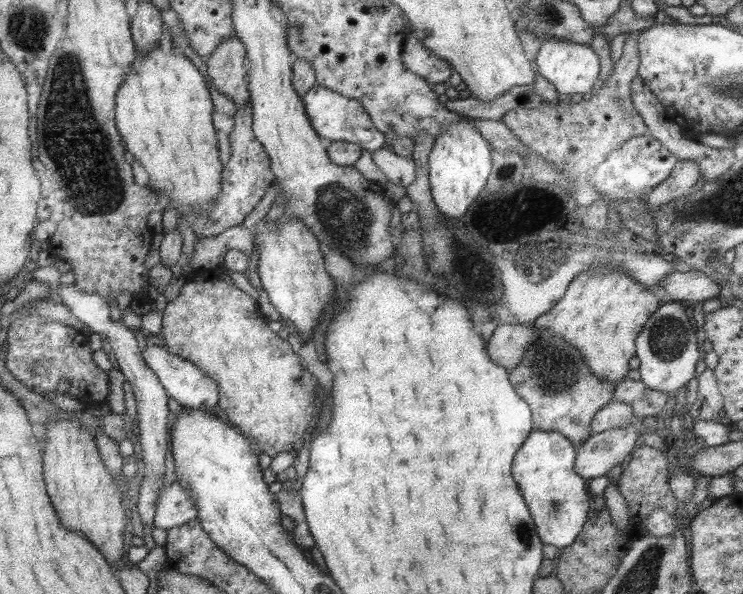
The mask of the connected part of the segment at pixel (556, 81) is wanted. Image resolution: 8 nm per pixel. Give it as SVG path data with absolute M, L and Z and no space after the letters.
M555 37L541 41L532 61L535 64L535 72L550 82L556 92L560 96L564 95L566 99L578 98L584 92L589 92L597 83L600 70L600 61L597 60L597 54L593 48L573 41L559 41Z

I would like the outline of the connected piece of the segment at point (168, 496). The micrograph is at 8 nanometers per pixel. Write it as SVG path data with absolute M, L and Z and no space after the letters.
M161 476L161 487L155 499L153 526L168 531L170 528L179 527L195 519L195 516L197 516L197 507L187 487L183 487L177 478L173 483L165 484Z

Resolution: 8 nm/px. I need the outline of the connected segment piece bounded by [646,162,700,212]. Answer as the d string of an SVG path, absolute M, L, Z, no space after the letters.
M695 162L676 163L669 176L657 184L646 198L648 212L690 193L699 183L699 166Z

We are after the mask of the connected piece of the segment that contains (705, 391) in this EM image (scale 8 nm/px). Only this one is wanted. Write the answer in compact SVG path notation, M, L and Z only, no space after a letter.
M704 369L697 379L695 402L689 406L689 416L695 420L715 420L722 411L722 398L717 378L711 369Z

